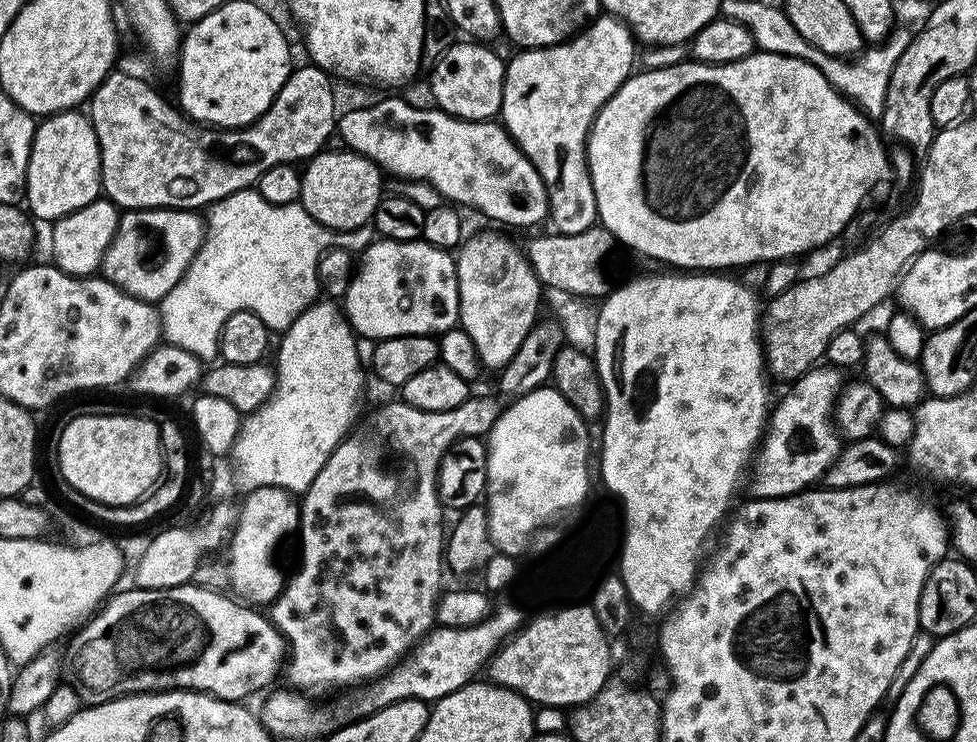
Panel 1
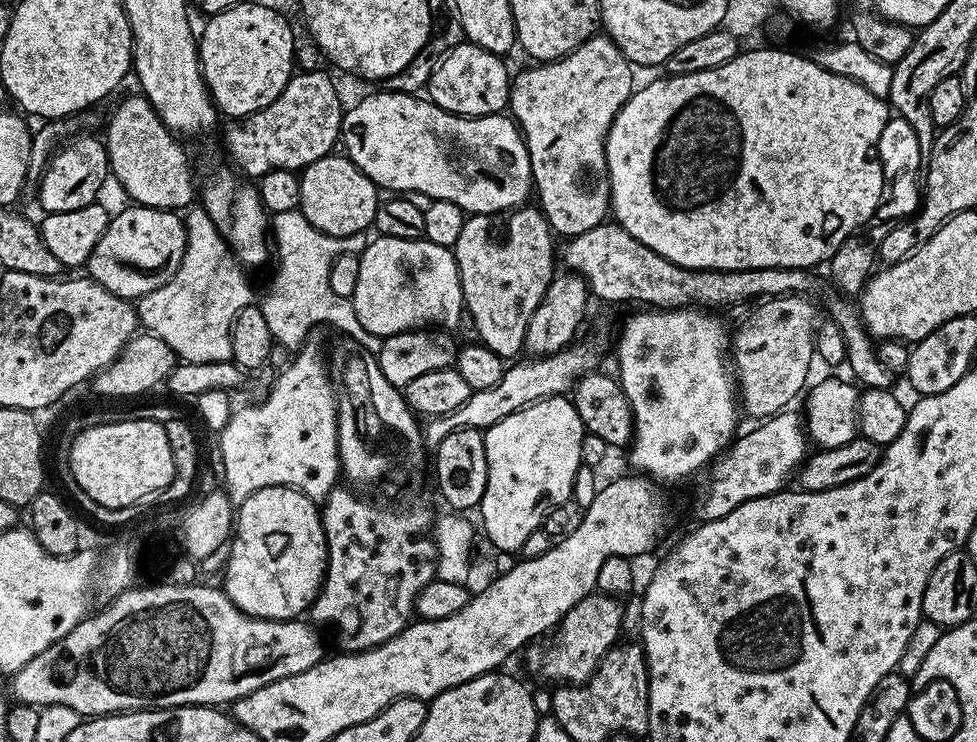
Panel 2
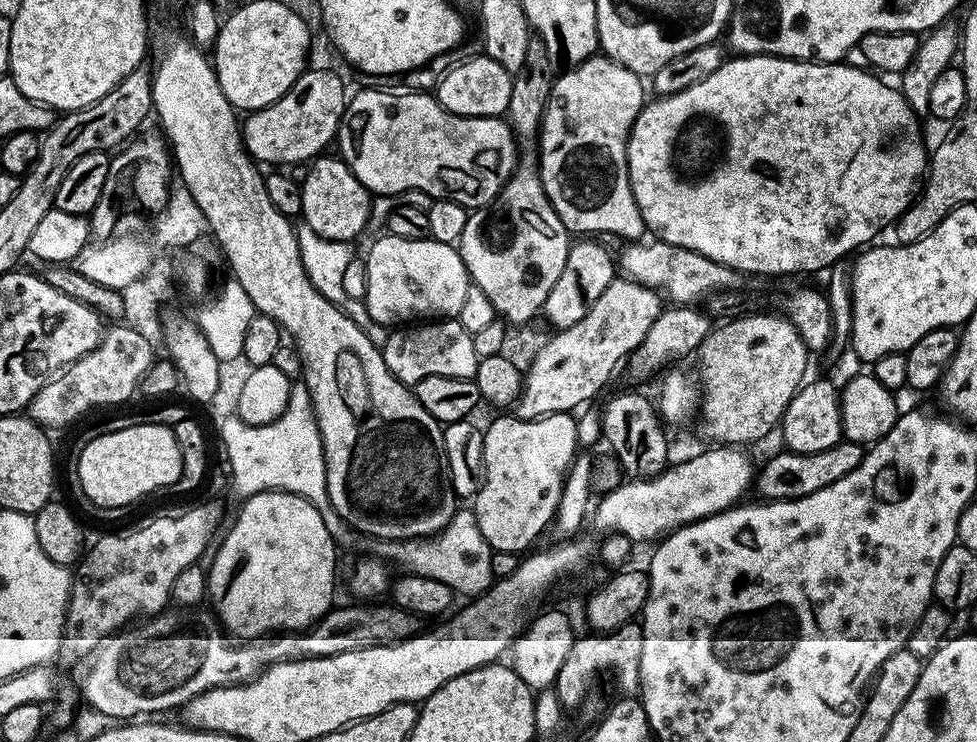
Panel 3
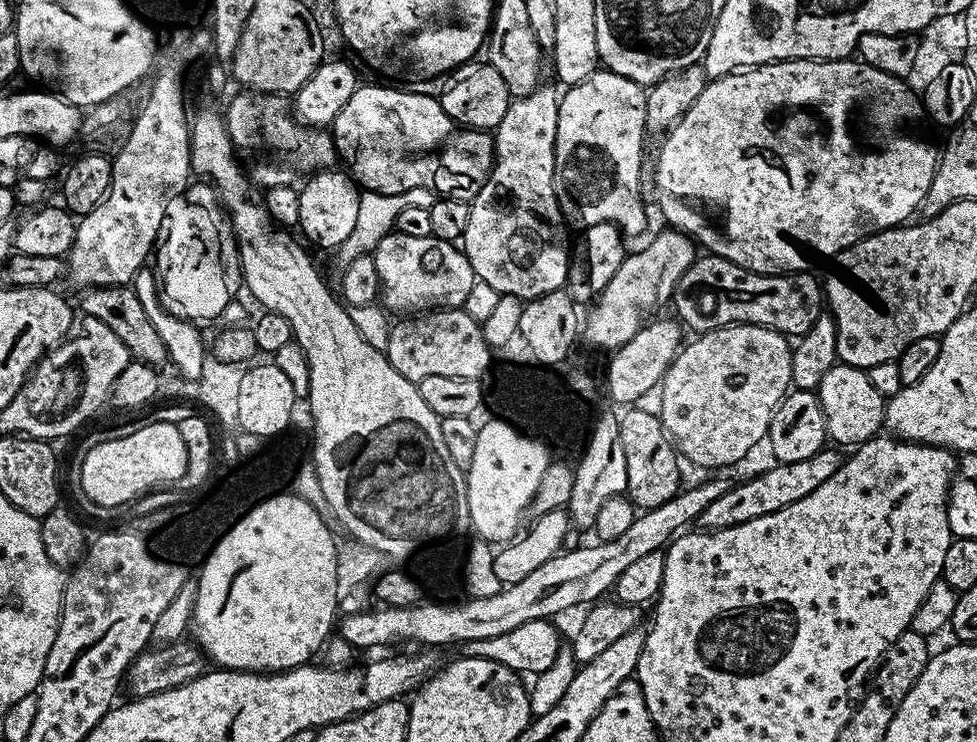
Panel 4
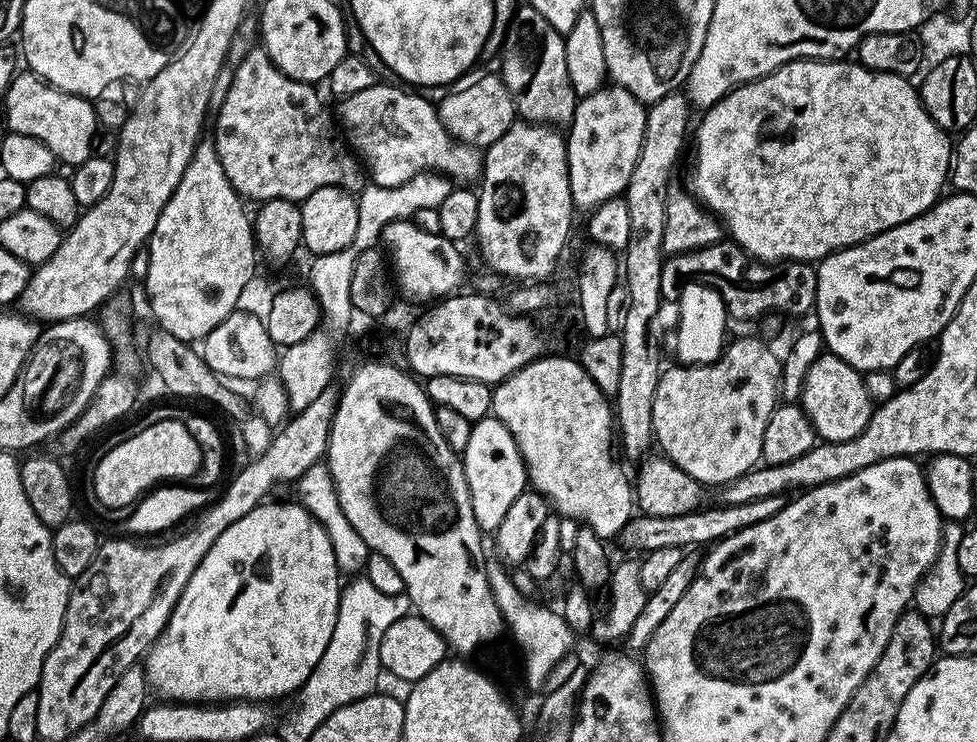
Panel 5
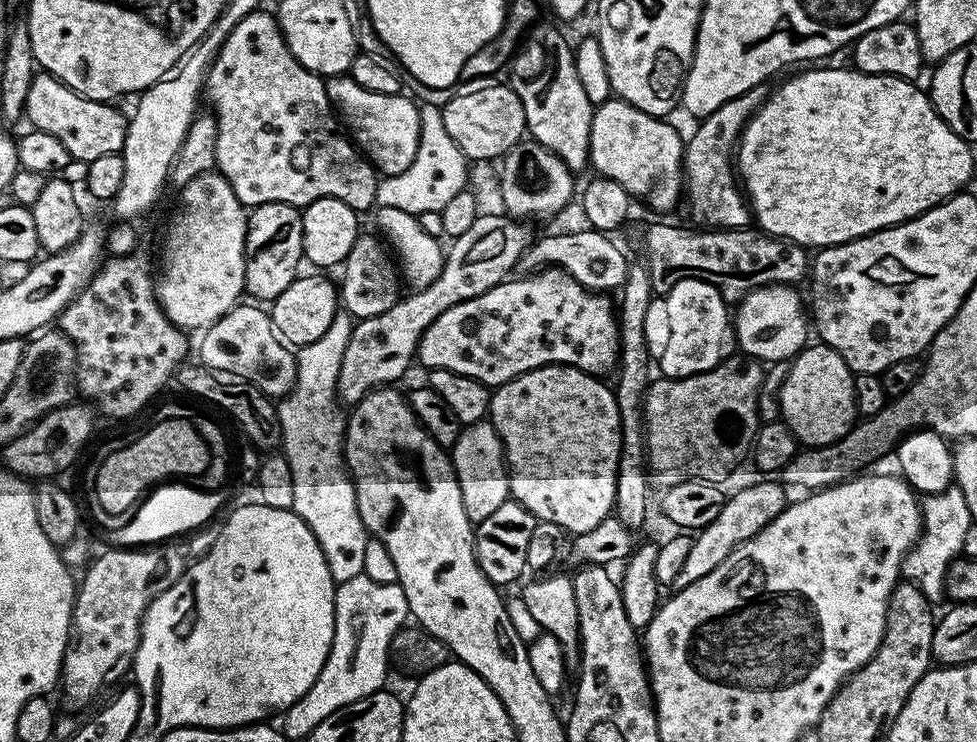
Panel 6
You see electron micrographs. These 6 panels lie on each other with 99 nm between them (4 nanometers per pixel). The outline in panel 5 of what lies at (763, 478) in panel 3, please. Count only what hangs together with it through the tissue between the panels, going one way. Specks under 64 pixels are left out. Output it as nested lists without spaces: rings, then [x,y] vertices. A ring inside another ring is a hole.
[[[783,495],[771,496],[770,498],[758,498],[754,502],[745,504],[725,504],[709,508],[703,506],[696,512],[679,514],[674,517],[652,517],[643,514],[633,515],[624,527],[622,541],[628,548],[637,548],[640,554],[653,552],[662,546],[674,546],[681,550],[696,550],[699,544],[711,546],[718,540],[724,540],[727,536],[732,536],[740,532],[743,528],[754,526],[758,522],[766,522],[774,514],[778,514],[784,509],[786,500]]]

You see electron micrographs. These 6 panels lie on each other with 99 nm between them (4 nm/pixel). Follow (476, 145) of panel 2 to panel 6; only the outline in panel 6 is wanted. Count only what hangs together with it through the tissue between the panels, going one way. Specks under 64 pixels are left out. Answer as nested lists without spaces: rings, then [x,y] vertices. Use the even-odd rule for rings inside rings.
[[[347,75],[327,77],[324,85],[328,91],[328,101],[338,109],[347,135],[372,161],[381,177],[402,174],[402,170],[414,162],[414,154],[420,145],[420,110],[417,101],[407,100],[404,94],[374,94],[358,86],[358,82]]]

